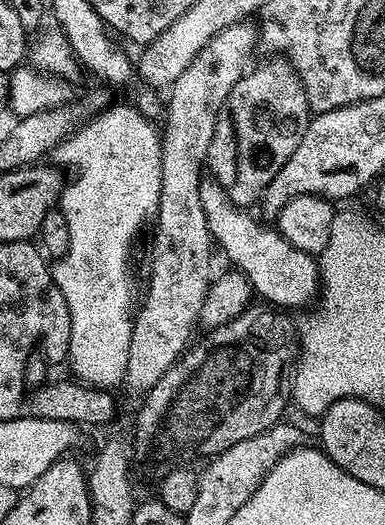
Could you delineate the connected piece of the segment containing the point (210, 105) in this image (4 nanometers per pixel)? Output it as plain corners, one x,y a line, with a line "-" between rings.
241,20
233,22
231,26
225,26
220,33
212,36
204,48
180,72
180,76
169,87
170,102
164,106
164,123
166,131
161,131
162,141
162,179
160,180
160,194
158,213
153,219
154,239
150,242
150,287
146,290
146,299
136,310
133,319
134,327
131,330
131,347
128,348
127,370
124,379
125,389
130,389
137,396
145,396
149,390
168,372
168,368
174,365
182,357
191,341
190,332
199,321
201,306
205,300
206,292
212,281
210,274
210,246
212,250
212,239
208,220
204,216
204,208
200,208
200,192
198,184
199,166
206,161
206,153
212,144
212,132
216,128
216,120
224,100
228,100
228,92
236,88
236,84
247,73
246,61
250,58
254,46
259,45
260,34
257,29
249,26
250,22

